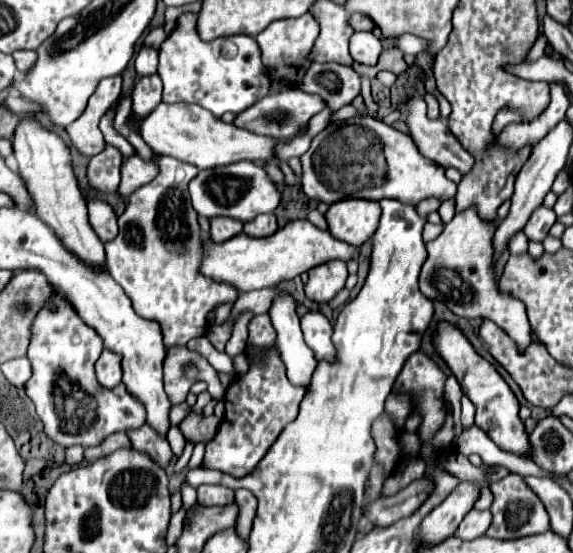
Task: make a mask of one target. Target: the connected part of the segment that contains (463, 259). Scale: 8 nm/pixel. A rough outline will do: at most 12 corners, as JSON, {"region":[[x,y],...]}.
{"region":[[456,213],[420,271],[428,299],[492,319],[524,349],[522,301],[500,293],[494,223]]}

